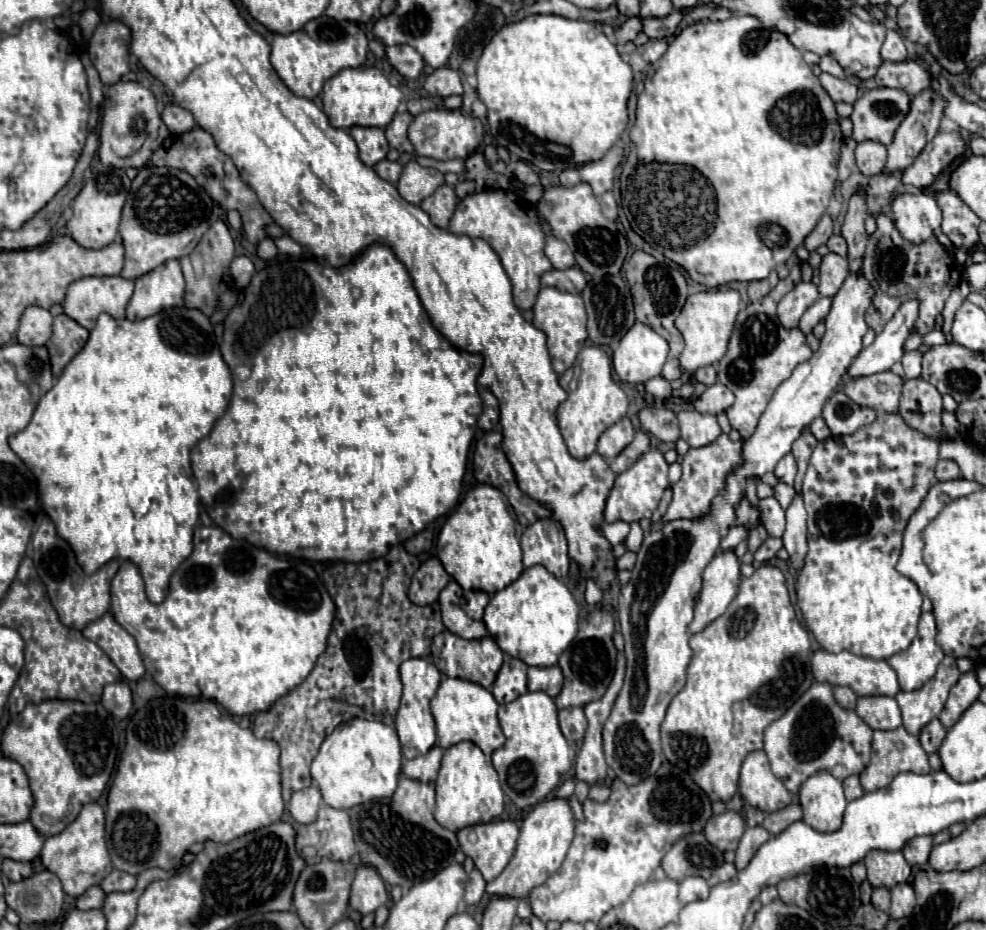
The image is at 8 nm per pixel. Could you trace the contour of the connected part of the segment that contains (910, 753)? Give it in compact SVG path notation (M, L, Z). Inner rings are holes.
M898 727L898 729L892 729L892 731L874 731L870 765L860 773L862 789L864 789L864 791L882 789L882 787L886 787L886 785L890 785L890 781L892 781L898 773L902 773L902 771L930 773L928 755L926 755L926 751L920 747L918 737L916 737L916 735L910 735L904 727Z

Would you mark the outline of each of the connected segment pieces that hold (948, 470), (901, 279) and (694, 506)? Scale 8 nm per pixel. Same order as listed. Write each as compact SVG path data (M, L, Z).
M938 461L936 465L936 479L938 481L950 481L960 477L960 467L954 461Z
M878 215L876 223L878 227L868 237L868 247L862 261L862 273L876 291L876 295L872 297L872 307L868 307L866 311L866 323L876 333L880 333L882 327L898 311L900 303L908 299L920 299L920 317L916 321L916 327L924 327L924 333L928 333L934 329L936 317L942 313L944 303L950 297L950 291L962 279L958 265L938 243L936 237L920 245L914 245L902 237L902 233L896 229L894 221L888 215Z
M722 433L710 445L690 449L684 455L682 477L674 485L674 497L672 497L672 503L670 503L668 511L666 511L666 515L662 517L662 521L668 523L668 521L676 521L676 519L700 519L700 517L708 515L716 495L720 495L724 491L724 487L726 487L726 477L736 467L740 467L740 463L744 463L742 441L732 441L726 433Z

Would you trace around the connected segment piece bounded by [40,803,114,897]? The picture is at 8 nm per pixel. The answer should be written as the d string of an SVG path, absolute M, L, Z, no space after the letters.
M88 803L82 807L80 815L58 835L44 841L40 851L42 865L58 875L64 893L70 897L80 897L88 887L98 885L114 867L104 841L104 811L98 803Z

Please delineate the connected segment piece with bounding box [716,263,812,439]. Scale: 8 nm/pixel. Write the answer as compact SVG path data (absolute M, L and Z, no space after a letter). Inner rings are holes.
M796 263L790 271L790 275L784 281L778 281L778 285L762 299L750 303L740 315L734 325L728 351L726 355L716 363L718 381L726 385L734 395L734 405L726 411L730 425L746 439L756 431L756 425L760 421L760 415L764 413L770 397L774 395L776 387L786 381L794 367L808 361L812 357L812 349L806 343L806 337L802 331L786 331L778 317L776 317L776 303L786 295L800 277L800 263ZM764 313L764 315L758 315Z

